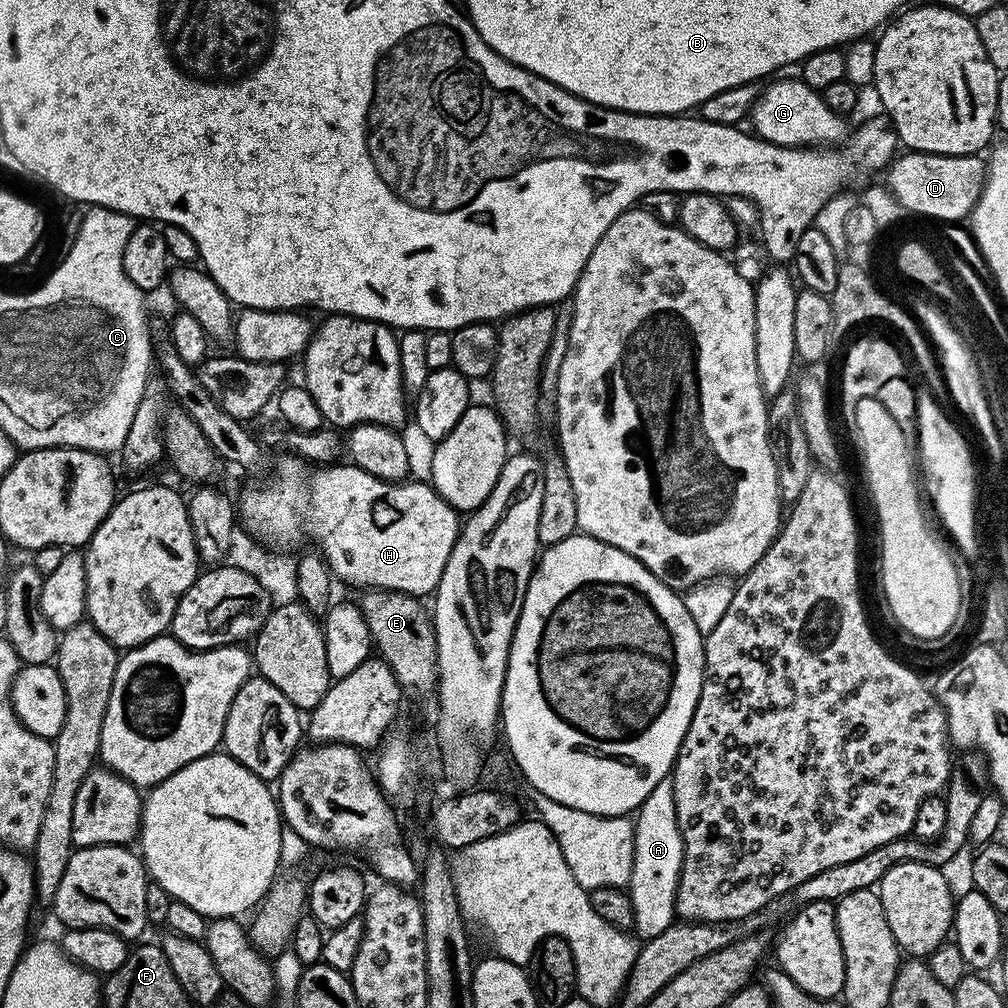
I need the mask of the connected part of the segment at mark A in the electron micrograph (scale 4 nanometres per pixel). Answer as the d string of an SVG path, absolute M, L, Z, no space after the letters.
M665 777L654 786L654 790L640 804L634 816L635 854L632 863L631 878L626 891L630 895L633 908L633 929L640 934L641 941L649 940L662 934L675 921L677 882L680 880L681 864L684 861L684 843L674 810L674 792L671 777Z

